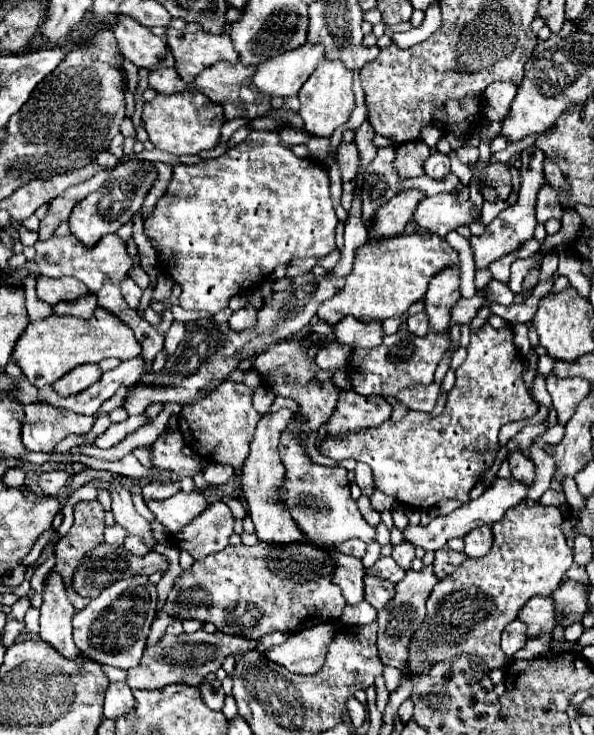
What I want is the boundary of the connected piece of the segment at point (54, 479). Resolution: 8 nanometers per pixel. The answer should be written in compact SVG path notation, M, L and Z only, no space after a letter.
M50 471L50 473L40 473L38 475L38 485L40 485L40 489L42 489L42 493L44 495L58 495L62 489L64 489L64 485L66 485L66 481L70 479L70 471Z

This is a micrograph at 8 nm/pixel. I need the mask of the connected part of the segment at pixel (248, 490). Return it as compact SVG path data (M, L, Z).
M280 409L278 413L264 415L256 427L254 441L250 445L250 455L246 457L242 465L242 491L244 499L250 507L250 517L256 525L256 535L264 543L272 545L292 545L292 543L310 543L310 539L298 529L296 521L290 517L290 511L286 509L286 501L282 499L282 485L286 481L286 471L278 455L278 441L286 425L292 421L292 411L290 409Z

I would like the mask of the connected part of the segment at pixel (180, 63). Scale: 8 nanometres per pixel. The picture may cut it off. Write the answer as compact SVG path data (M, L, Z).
M168 27L166 41L170 41L170 51L176 59L176 73L188 85L214 63L236 63L238 53L234 51L228 33L210 35L204 31L184 33Z

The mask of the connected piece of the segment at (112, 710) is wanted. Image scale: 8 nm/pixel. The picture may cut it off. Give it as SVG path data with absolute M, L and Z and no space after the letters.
M110 683L106 689L106 699L104 699L104 717L106 719L118 719L126 713L130 713L130 709L134 709L136 699L132 695L132 689L124 683Z

